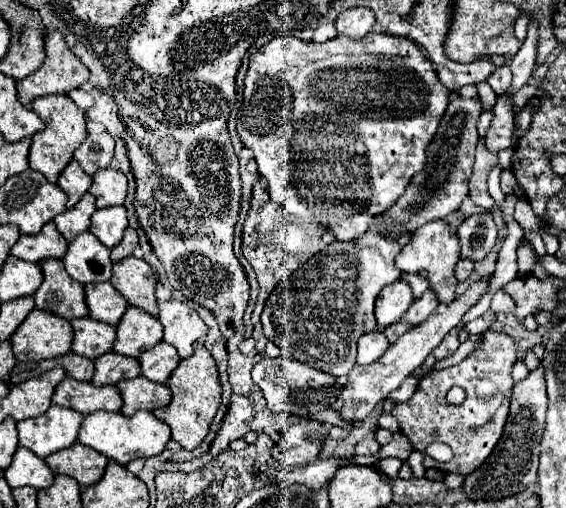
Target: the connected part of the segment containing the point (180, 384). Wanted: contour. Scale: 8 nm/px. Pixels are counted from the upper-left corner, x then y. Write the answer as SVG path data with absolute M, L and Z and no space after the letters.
M203 344L193 346L195 352L191 358L185 358L177 364L177 368L171 372L171 378L167 386L171 388L171 402L165 408L157 408L153 414L169 424L171 428L171 438L187 450L193 450L201 444L205 434L209 432L209 426L217 414L217 408L221 404L221 384L219 384L219 374L217 366L213 362L213 356Z

